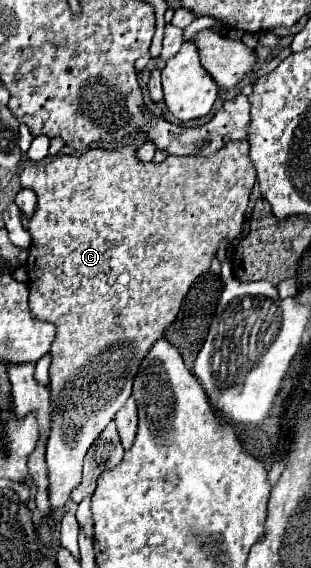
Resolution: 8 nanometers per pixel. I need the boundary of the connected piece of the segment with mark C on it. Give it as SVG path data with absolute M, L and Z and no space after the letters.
M229 142L227 146L223 146L219 152L215 152L213 156L167 156L165 162L161 164L141 164L135 160L135 152L131 148L123 148L123 150L87 150L81 156L53 156L49 162L45 164L31 164L25 166L21 170L21 186L23 188L31 188L37 194L37 212L29 222L29 232L31 232L31 250L29 250L29 258L25 262L27 268L27 284L29 284L29 308L31 314L35 318L47 320L51 324L55 324L57 328L57 336L51 344L51 368L49 368L49 392L51 392L51 408L53 408L53 424L51 424L51 436L47 442L47 466L49 466L49 500L51 500L51 516L43 518L41 524L41 532L39 538L43 540L43 544L51 544L53 542L53 534L55 534L55 514L63 512L65 502L69 500L69 494L75 486L79 486L81 482L81 466L83 466L83 458L87 454L87 450L91 448L91 444L95 442L95 438L107 428L107 424L115 418L117 410L127 402L127 398L131 396L131 386L133 386L133 378L143 362L143 358L147 356L147 350L151 350L155 340L161 340L165 330L173 324L173 320L179 314L181 302L187 296L189 288L193 286L193 282L203 276L205 272L209 272L211 260L219 250L219 244L225 242L233 242L241 236L243 232L243 222L245 222L245 212L247 212L247 204L249 204L249 194L253 190L255 184L255 168L249 160L249 142Z

